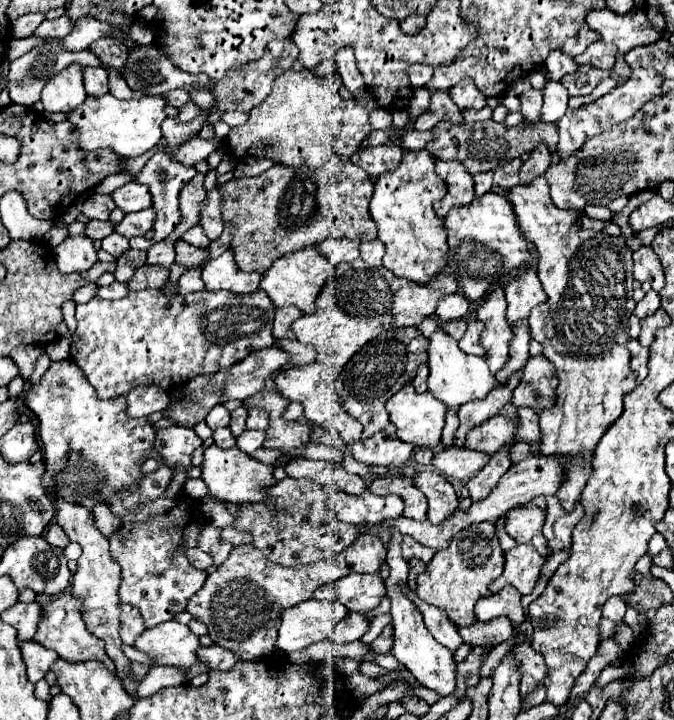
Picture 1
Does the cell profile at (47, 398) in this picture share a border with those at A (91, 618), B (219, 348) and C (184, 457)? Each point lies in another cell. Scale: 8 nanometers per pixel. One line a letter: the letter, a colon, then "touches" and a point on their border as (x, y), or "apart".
A: touches (75, 503)
B: touches (91, 384)
C: touches (154, 444)

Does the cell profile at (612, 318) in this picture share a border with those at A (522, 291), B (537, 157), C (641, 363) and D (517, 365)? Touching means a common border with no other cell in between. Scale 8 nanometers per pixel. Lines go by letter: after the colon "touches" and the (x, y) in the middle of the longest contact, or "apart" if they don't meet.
A: touches (543, 290)
B: touches (531, 183)
C: touches (629, 361)
D: touches (528, 327)

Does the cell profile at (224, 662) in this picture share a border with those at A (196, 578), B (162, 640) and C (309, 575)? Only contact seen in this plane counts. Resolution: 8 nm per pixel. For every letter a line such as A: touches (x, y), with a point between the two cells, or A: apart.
A: apart
B: touches (196, 656)
C: touches (228, 649)

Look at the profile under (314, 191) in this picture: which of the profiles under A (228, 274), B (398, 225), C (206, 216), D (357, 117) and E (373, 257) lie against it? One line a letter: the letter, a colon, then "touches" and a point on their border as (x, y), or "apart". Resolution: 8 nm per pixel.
A: touches (240, 268)
B: touches (369, 211)
C: touches (220, 206)
D: touches (312, 168)
E: touches (368, 240)

